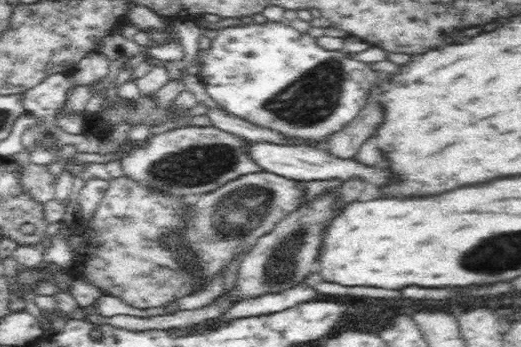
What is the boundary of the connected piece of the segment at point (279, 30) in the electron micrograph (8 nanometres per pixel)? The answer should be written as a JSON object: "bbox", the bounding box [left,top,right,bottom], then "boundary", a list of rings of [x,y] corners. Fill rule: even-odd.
{"bbox":[195,20,378,140],"boundary":[[[268,20],[217,30],[209,49],[202,50],[195,63],[201,67],[200,79],[205,90],[219,107],[255,125],[283,132],[285,136],[309,140],[325,139],[353,121],[365,107],[378,76],[370,64],[340,51],[319,47],[316,38],[295,30],[287,22]]]}

